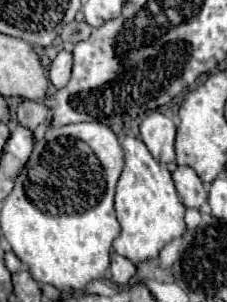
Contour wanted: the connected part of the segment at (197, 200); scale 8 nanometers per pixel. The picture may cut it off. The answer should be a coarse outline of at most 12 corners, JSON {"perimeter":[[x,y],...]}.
{"perimeter":[[191,167],[171,173],[185,207],[201,207],[207,189]]}

